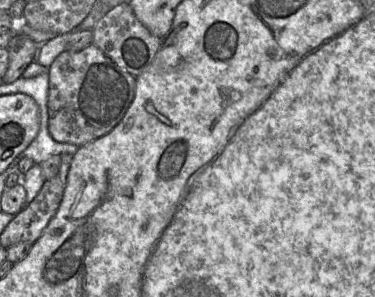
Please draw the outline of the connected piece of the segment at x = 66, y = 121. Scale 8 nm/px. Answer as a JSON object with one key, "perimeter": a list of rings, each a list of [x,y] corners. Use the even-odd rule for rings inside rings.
{"perimeter":[[[94,44],[76,52],[63,51],[48,68],[48,74],[48,131],[57,142],[82,146],[106,135],[122,120],[135,96],[136,77],[111,61]]]}

